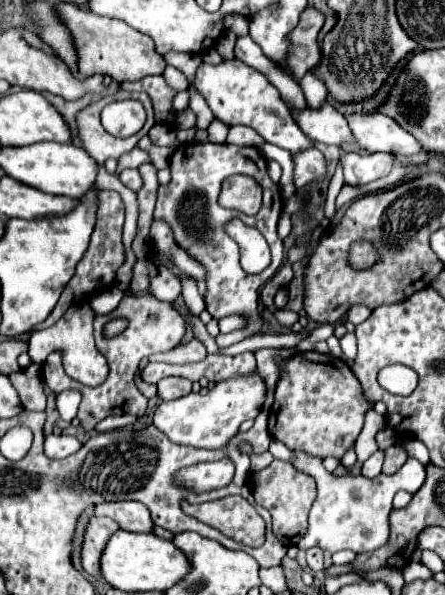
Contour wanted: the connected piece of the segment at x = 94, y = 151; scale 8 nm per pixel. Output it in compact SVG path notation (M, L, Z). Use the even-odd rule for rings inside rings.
M121 91L121 93L105 95L103 99L91 103L87 109L83 109L77 115L77 123L79 123L79 137L83 141L83 149L91 157L95 157L99 163L105 163L107 159L119 159L123 153L129 153L137 145L141 135L145 135L155 125L155 115L153 115L153 105L151 105L151 99L147 97L147 93ZM119 99L137 99L145 105L145 111L147 111L147 123L143 125L143 129L127 139L117 139L117 137L109 135L101 125L101 109Z

